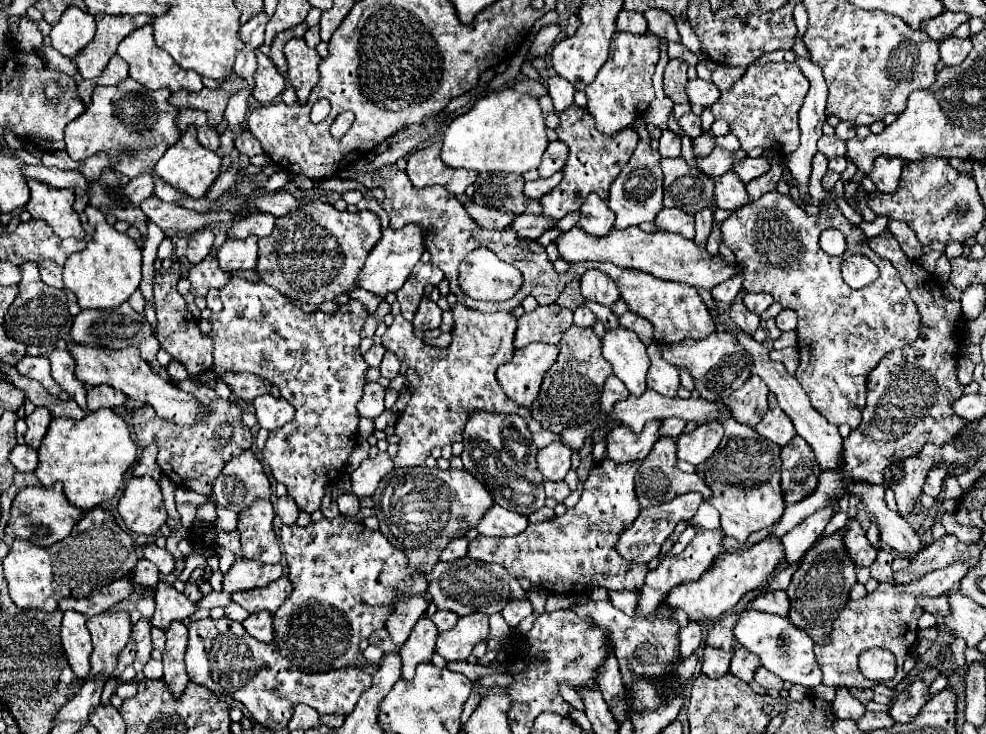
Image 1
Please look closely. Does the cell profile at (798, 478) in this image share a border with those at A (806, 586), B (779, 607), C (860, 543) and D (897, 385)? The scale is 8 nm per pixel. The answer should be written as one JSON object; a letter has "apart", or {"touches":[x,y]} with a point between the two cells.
{"A":"apart","B":"apart","C":"apart","D":{"touches":[810,494]}}

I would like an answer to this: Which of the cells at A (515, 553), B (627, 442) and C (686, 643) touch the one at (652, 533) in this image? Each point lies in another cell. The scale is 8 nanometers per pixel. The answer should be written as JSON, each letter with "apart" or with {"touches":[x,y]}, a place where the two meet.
{"A":{"touches":[617,541]},"B":"apart","C":"apart"}

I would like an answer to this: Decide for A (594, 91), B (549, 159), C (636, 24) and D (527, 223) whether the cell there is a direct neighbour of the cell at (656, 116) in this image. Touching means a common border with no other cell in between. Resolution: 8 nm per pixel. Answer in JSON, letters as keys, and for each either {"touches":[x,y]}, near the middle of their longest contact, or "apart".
{"A":{"touches":[652,77]},"B":"apart","C":"apart","D":"apart"}

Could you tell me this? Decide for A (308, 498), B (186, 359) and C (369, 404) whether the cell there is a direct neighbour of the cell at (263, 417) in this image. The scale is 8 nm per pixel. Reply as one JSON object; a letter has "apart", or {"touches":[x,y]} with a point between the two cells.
{"A":{"touches":[293,415]},"B":"apart","C":"apart"}

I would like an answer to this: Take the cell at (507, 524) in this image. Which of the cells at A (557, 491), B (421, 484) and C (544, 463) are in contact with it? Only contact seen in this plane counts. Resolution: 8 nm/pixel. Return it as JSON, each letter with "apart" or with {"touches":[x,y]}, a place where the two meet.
{"A":"apart","B":{"touches":[485,515]},"C":"apart"}

